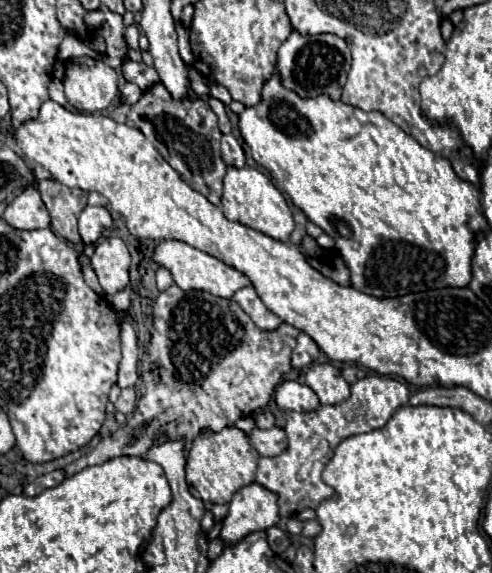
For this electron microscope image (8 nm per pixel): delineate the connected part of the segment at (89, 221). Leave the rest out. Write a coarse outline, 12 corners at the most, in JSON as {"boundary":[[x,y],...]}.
{"boundary":[[86,206],[78,218],[82,242],[94,244],[112,228],[106,208]]}

